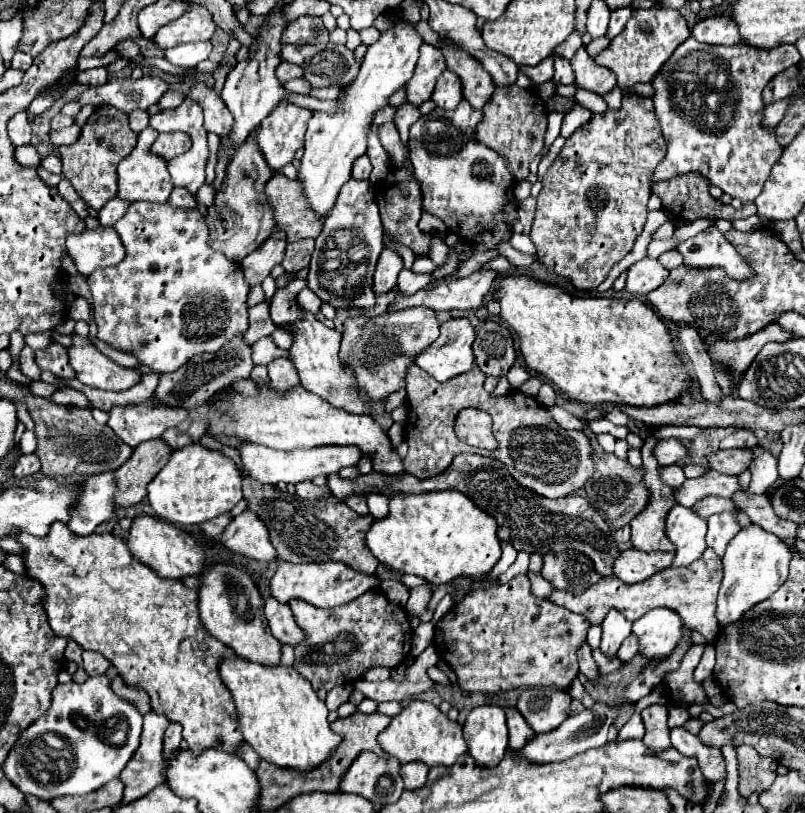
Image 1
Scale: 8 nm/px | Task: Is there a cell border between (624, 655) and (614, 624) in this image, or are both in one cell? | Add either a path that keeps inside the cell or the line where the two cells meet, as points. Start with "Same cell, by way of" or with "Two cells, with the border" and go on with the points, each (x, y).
Two cells, with the border (617, 657), (622, 642), (632, 633)

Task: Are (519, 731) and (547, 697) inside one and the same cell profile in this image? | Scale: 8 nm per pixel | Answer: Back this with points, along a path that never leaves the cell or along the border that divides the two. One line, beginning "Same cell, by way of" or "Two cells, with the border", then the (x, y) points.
Two cells, with the border (514, 705), (535, 733)

